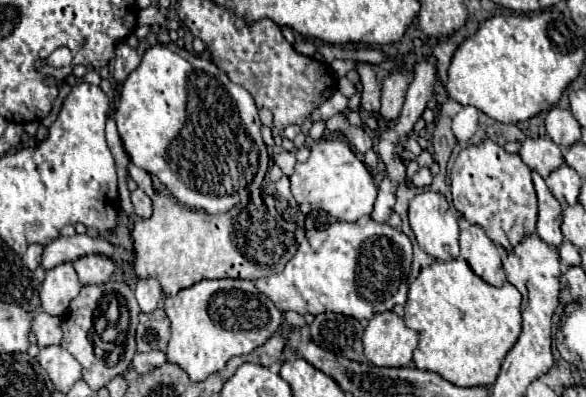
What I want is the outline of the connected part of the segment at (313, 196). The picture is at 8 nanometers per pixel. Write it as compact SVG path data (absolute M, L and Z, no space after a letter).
M319 140L311 146L309 160L297 164L291 174L291 192L299 204L307 202L341 222L357 222L369 216L377 198L377 186L365 164L353 154L349 144L341 140Z

